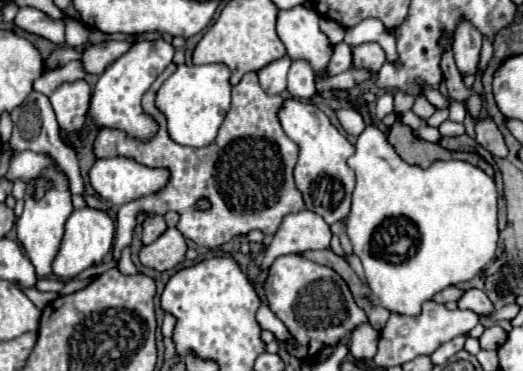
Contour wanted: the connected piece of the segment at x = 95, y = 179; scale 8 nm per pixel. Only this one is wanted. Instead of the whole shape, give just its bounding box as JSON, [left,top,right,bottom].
[89,157,169,205]

